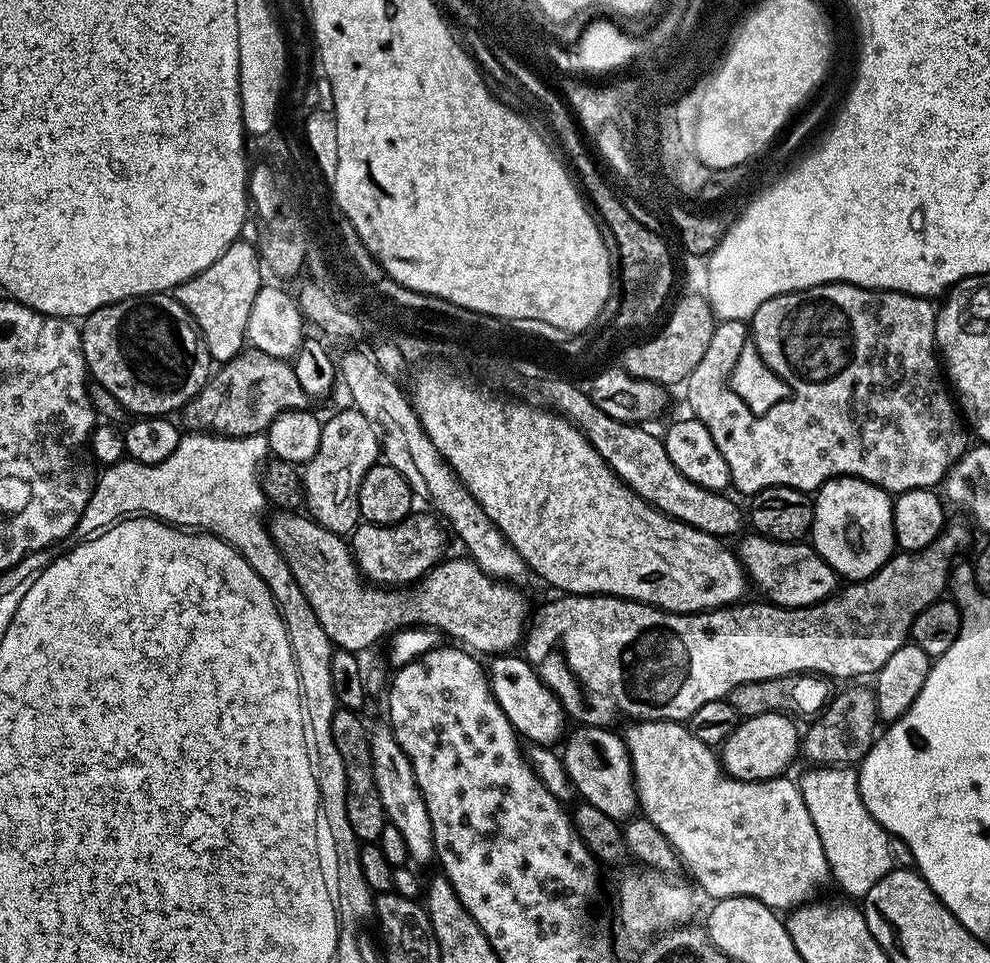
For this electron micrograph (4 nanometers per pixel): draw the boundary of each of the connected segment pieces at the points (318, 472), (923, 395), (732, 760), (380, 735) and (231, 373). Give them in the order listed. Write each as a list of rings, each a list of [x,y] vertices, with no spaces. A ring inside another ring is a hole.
[[[345,408],[345,412],[336,412],[329,420],[323,421],[318,454],[314,454],[314,458],[302,468],[307,515],[326,530],[342,537],[347,537],[361,523],[358,490],[362,478],[366,478],[366,470],[374,467],[382,456],[376,425],[355,408]]]
[[[815,284],[814,287],[801,292],[787,292],[781,296],[775,296],[762,302],[762,306],[758,306],[758,310],[762,310],[763,307],[764,312],[782,312],[782,320],[778,322],[776,330],[772,328],[770,320],[758,320],[757,312],[750,318],[749,324],[742,320],[726,320],[717,323],[714,334],[710,338],[710,346],[706,346],[706,354],[702,354],[702,362],[698,362],[698,366],[694,366],[694,370],[688,375],[686,389],[688,388],[688,404],[692,407],[691,415],[695,419],[701,420],[706,426],[706,430],[710,430],[710,434],[714,438],[714,446],[718,446],[718,450],[722,450],[722,458],[726,458],[726,464],[730,466],[731,487],[745,492],[745,497],[748,498],[774,486],[790,486],[812,494],[819,490],[827,480],[841,476],[855,476],[857,480],[870,482],[889,494],[909,492],[915,488],[935,489],[947,476],[949,468],[955,466],[960,461],[960,457],[968,451],[970,441],[964,437],[965,425],[962,423],[961,413],[958,411],[953,393],[942,375],[942,364],[938,359],[936,347],[937,309],[934,304],[932,308],[932,304],[931,299],[911,296],[908,292],[860,288],[857,284]],[[768,342],[774,342],[774,348],[790,364],[790,368],[782,368],[784,382],[778,380],[788,390],[788,396],[778,400],[776,404],[772,404],[766,410],[754,410],[746,402],[746,398],[736,390],[734,376],[736,376],[736,368],[740,364],[744,348],[762,346],[762,344],[770,346]]]
[[[783,712],[741,719],[734,734],[724,740],[718,752],[725,772],[735,780],[775,780],[783,777],[802,748],[802,732],[796,729],[795,723],[797,721],[791,715]]]
[[[381,722],[369,731],[371,738],[371,762],[374,766],[375,785],[382,799],[384,813],[389,823],[396,826],[405,839],[409,861],[413,865],[424,866],[433,863],[435,848],[433,846],[433,827],[430,823],[429,811],[426,810],[424,796],[414,778],[412,763],[408,755],[397,742],[390,724]]]
[[[248,346],[234,359],[219,365],[214,375],[204,384],[204,389],[184,405],[183,427],[218,436],[259,436],[267,433],[274,418],[278,418],[284,412],[299,412],[307,409],[308,403],[310,403],[308,392],[302,390],[302,382],[298,382],[295,367],[288,360],[279,360],[270,354],[262,354],[262,350]]]

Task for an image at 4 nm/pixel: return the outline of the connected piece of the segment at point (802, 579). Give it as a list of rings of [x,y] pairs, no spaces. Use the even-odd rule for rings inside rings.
[[[751,534],[738,547],[740,563],[749,581],[752,580],[765,592],[771,603],[781,608],[808,608],[820,604],[838,588],[838,577],[815,548],[808,542],[783,544],[780,540],[768,540],[759,534]]]

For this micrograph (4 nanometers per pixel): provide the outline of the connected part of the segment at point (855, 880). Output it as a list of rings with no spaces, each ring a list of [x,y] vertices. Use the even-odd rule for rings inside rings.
[[[816,766],[804,777],[799,777],[800,793],[806,802],[806,810],[810,810],[810,818],[814,818],[814,826],[818,830],[818,838],[822,838],[822,850],[826,854],[826,862],[831,879],[845,892],[845,897],[862,898],[887,872],[894,867],[892,861],[892,848],[888,831],[866,810],[860,797],[860,778],[857,769],[852,766],[843,768],[826,768]]]

